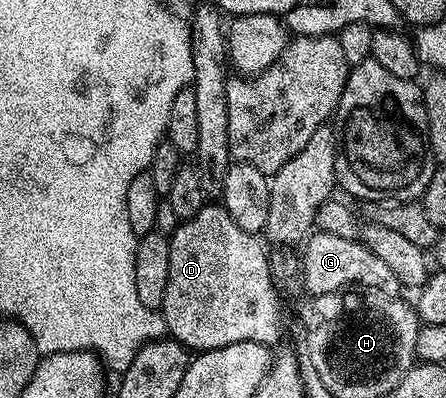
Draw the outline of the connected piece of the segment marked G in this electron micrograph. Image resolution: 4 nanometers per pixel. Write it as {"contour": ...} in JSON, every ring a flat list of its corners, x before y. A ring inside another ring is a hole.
{"contour":[[316,230,307,236,301,251,301,280,307,286,308,296,314,297,344,290,352,285,356,287,372,287,386,295,398,296,401,284,397,273,380,261,375,254,369,253,367,246,359,239,333,237,333,233]]}

